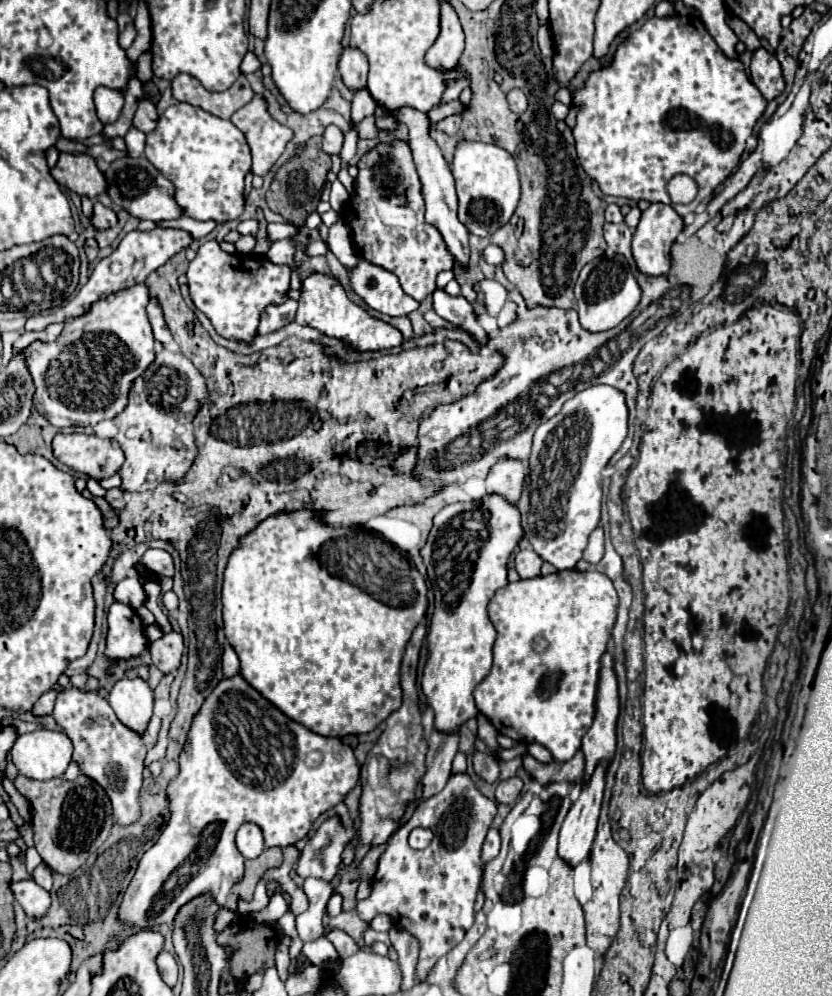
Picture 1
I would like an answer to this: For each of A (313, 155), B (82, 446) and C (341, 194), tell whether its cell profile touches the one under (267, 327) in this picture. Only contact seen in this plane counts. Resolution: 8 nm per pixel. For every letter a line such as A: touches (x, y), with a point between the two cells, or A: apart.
A: apart
B: apart
C: apart

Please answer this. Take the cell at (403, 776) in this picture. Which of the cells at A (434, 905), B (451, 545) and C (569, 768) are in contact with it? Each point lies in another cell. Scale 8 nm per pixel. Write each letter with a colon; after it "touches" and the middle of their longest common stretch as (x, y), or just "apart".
A: touches (393, 834)
B: touches (426, 632)
C: apart

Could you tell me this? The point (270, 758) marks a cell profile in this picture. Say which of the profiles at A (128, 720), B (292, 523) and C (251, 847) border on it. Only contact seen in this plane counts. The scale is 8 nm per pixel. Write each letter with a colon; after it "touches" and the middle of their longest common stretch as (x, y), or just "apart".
A: apart
B: touches (283, 712)
C: touches (237, 832)

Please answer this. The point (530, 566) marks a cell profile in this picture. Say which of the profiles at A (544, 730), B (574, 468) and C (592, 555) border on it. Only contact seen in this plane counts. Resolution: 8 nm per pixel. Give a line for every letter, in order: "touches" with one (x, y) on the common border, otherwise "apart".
A: touches (531, 577)
B: touches (536, 553)
C: apart

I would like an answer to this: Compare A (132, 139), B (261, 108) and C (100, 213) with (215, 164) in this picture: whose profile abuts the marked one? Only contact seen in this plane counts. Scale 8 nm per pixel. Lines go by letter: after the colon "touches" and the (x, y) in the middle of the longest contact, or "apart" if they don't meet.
A: touches (144, 144)
B: touches (245, 141)
C: apart

